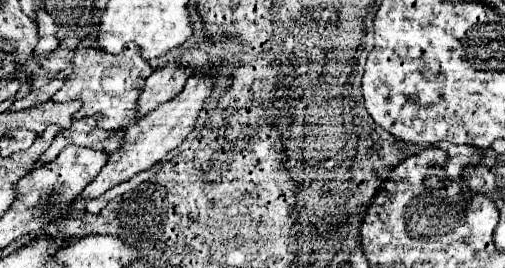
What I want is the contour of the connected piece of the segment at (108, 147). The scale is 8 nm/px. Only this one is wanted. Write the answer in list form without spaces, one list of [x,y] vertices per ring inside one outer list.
[[[92,117],[76,119],[70,129],[62,129],[60,135],[56,135],[54,143],[52,143],[50,149],[40,157],[38,165],[44,165],[44,163],[56,159],[58,153],[60,153],[68,143],[76,143],[76,145],[84,145],[84,147],[94,147],[94,149],[104,149],[104,151],[112,153],[112,151],[116,151],[116,147],[120,147],[120,143],[122,143],[122,129],[120,129],[120,131],[106,131],[106,129],[96,127],[96,121],[94,121]]]

